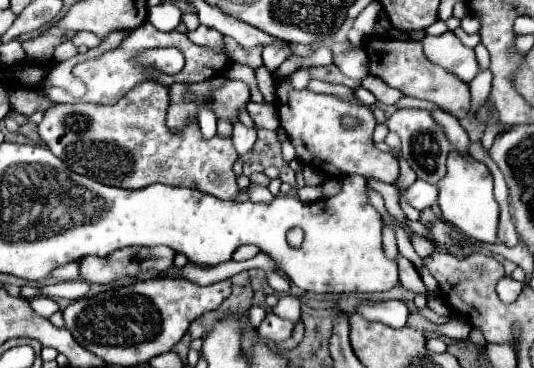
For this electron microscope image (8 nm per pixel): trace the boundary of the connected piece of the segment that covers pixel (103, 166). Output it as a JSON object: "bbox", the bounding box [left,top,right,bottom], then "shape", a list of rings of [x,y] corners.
{"bbox":[39,82,239,200],"shape":[[[143,82],[135,86],[133,90],[129,90],[113,106],[101,106],[101,104],[55,104],[51,106],[39,124],[39,136],[47,144],[47,148],[57,158],[61,158],[73,172],[89,176],[107,186],[135,190],[135,188],[145,188],[149,184],[159,182],[167,186],[195,188],[221,200],[233,200],[239,194],[237,178],[233,172],[233,164],[239,158],[239,154],[235,152],[233,142],[229,138],[219,138],[219,136],[211,140],[203,140],[197,124],[187,126],[179,134],[169,132],[165,126],[167,108],[169,108],[167,88],[157,82]]]}

